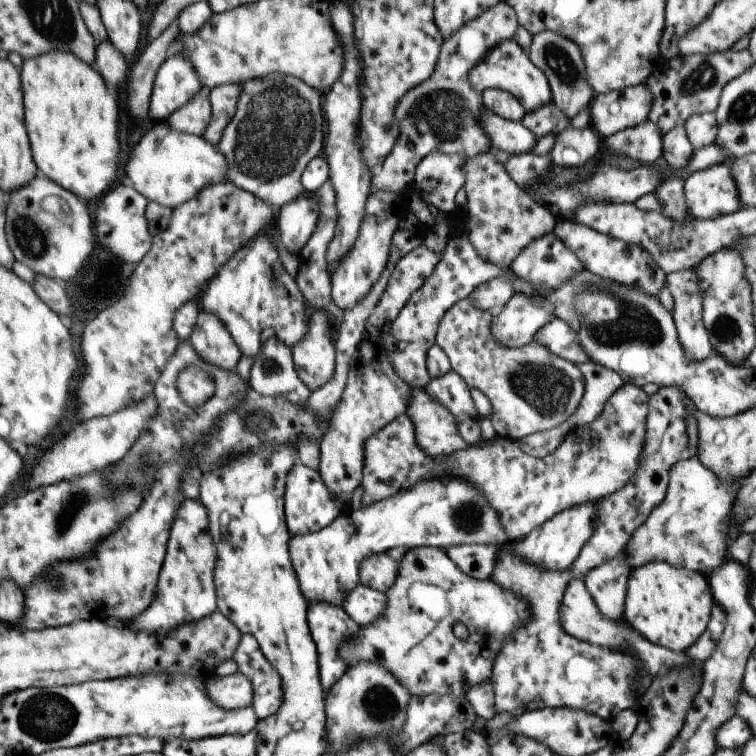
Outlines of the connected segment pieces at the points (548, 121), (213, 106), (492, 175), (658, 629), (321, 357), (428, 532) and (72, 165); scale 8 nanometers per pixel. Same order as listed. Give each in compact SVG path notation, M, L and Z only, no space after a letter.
M545 104L537 110L529 110L529 112L524 112L524 115L521 116L521 124L533 132L535 138L541 138L541 136L547 136L547 134L553 134L557 136L559 132L569 129L569 118L559 112L561 115L553 114L551 112L550 104Z
M222 84L206 90L210 102L211 118L201 138L215 146L221 140L223 129L230 118L233 118L240 84Z
M494 149L487 150L483 154L477 154L473 158L463 158L463 190L466 194L467 211L465 220L468 226L468 240L477 252L479 258L483 258L489 264L508 268L513 262L513 258L529 244L532 240L537 240L545 234L549 234L554 229L552 214L544 206L539 206L532 197L527 195L523 189L505 172L504 164L499 163L494 156Z
M652 561L632 569L623 603L623 621L647 642L671 652L684 651L697 640L705 630L715 604L706 575L671 566L665 561Z
M315 308L308 319L307 332L290 349L295 374L310 391L314 391L333 376L334 346L327 335L330 327L325 310Z
M441 476L433 480L423 480L407 490L399 490L389 498L359 507L354 511L342 511L321 530L309 534L290 535L288 542L289 558L299 590L307 602L325 602L339 606L345 594L354 586L359 585L359 562L371 554L383 554L389 548L419 546L448 549L459 545L493 545L498 549L510 544L505 530L501 528L500 518L493 508L485 502L485 496L473 490L469 482L453 476Z
M57 50L39 54L35 58L25 58L18 73L22 88L24 127L37 171L83 202L100 199L116 184L121 150L117 138L119 108L101 75L93 64L85 64L73 54Z

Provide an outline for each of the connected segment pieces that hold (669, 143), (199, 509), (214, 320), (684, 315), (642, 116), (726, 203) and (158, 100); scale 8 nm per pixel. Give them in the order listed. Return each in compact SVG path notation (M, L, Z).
M675 126L662 136L661 157L671 168L675 168L675 170L685 168L685 164L689 162L689 158L693 156L693 153L693 147L689 144L687 136L685 136L683 126Z
M183 498L169 528L155 598L141 614L130 618L126 626L132 630L143 630L147 634L159 634L161 630L167 632L185 622L195 622L209 616L216 609L216 590L213 584L215 561L215 546L209 534L205 506L199 498Z
M201 311L188 341L203 362L225 372L235 371L241 353L217 316Z
M695 269L675 271L665 275L665 284L669 294L672 296L673 308L671 316L676 328L677 342L683 348L685 358L693 362L704 361L713 354L711 344L707 338L705 327L701 318L701 294L699 294L699 284L697 284L697 273Z
M643 83L597 94L588 107L590 127L600 137L607 138L645 121L649 106L651 92Z
M728 163L692 172L683 181L685 206L693 218L719 218L742 208Z
M169 54L155 72L148 110L153 122L165 122L167 116L189 102L204 89L189 59L183 54Z

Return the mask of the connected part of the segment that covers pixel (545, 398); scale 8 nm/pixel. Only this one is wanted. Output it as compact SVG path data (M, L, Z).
M465 297L463 300L454 302L437 326L434 344L439 346L447 355L450 370L456 372L469 389L480 390L491 405L491 414L488 419L491 421L493 430L497 437L518 441L524 436L534 432L551 430L565 422L579 404L583 394L583 379L581 372L576 365L567 362L555 354L549 354L549 350L535 340L517 348L505 348L499 346L493 335L489 332L489 320L492 314L488 310L475 308L471 300Z

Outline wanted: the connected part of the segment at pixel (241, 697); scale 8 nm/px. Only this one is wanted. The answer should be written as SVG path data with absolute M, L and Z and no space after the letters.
M239 671L224 677L205 675L203 688L209 700L223 710L239 710L251 704L249 679Z

